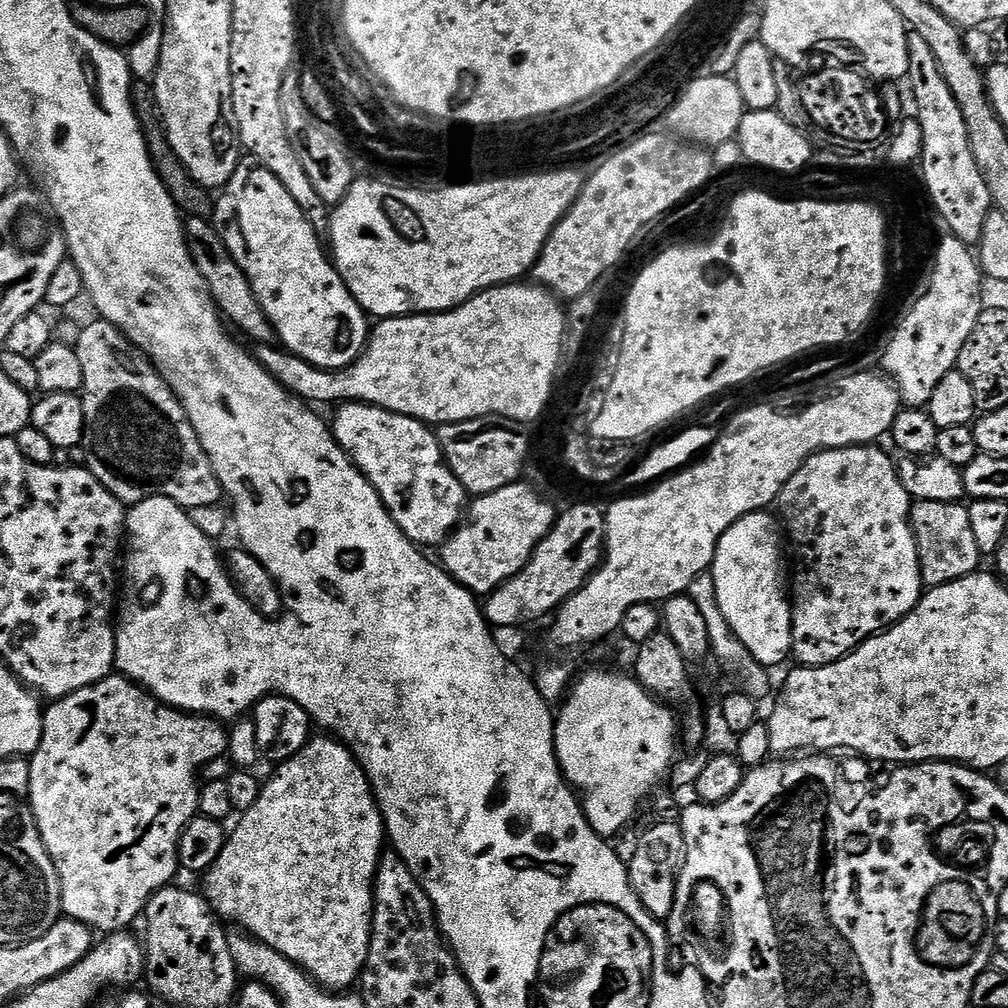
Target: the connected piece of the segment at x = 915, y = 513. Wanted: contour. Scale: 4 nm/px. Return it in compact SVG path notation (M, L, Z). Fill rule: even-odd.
M917 500L913 503L910 519L920 559L920 578L928 588L966 578L981 567L982 554L970 527L970 514L963 503Z

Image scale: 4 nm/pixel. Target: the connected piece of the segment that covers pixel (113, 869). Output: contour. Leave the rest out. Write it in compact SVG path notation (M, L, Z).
M113 674L102 678L96 684L86 686L74 694L53 700L43 709L44 729L38 750L30 757L30 790L26 800L32 809L32 816L40 831L42 842L54 862L54 870L60 883L60 906L63 915L70 920L77 920L100 934L115 934L131 929L131 924L141 919L148 899L159 888L169 887L178 873L176 847L184 827L192 821L198 812L200 789L198 777L201 769L212 760L225 755L228 750L228 732L223 723L207 716L194 716L191 712L180 712L161 704L152 693L141 688L133 680L123 674Z

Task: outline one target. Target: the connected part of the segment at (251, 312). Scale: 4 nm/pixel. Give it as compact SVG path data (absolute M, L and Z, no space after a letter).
M188 216L183 221L183 225L184 237L190 254L194 258L194 266L198 270L198 274L202 274L221 317L237 333L240 331L242 335L249 336L254 342L253 345L273 343L276 340L276 332L272 328L272 323L266 318L246 274L240 269L238 262L234 262L226 242L216 231L215 223L203 216Z

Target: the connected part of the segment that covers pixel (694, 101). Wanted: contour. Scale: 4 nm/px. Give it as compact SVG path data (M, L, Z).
M697 75L681 92L675 106L668 111L666 123L677 137L696 146L715 146L736 140L736 132L746 111L736 81L727 76Z

